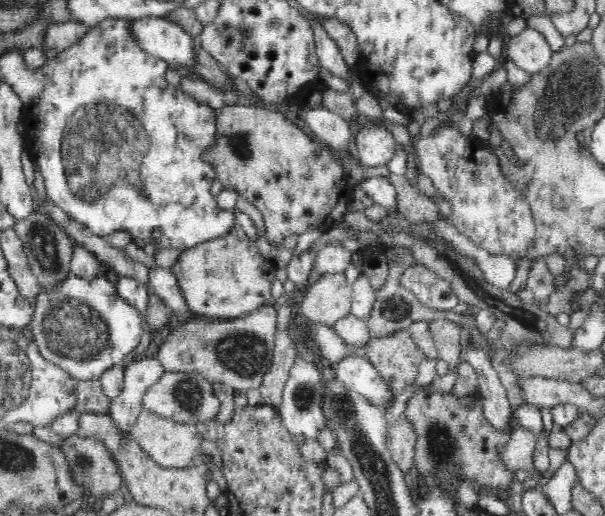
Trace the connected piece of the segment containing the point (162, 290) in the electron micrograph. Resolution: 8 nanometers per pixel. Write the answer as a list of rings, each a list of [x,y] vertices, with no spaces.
[[[155,267],[149,269],[149,286],[160,300],[178,315],[190,310],[186,297],[183,295],[178,277],[173,269]]]

